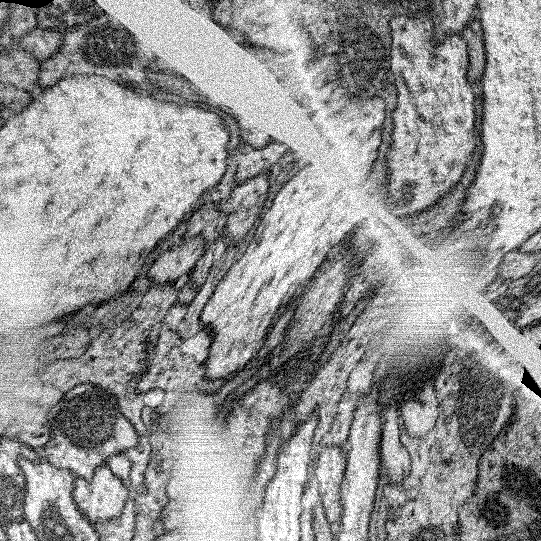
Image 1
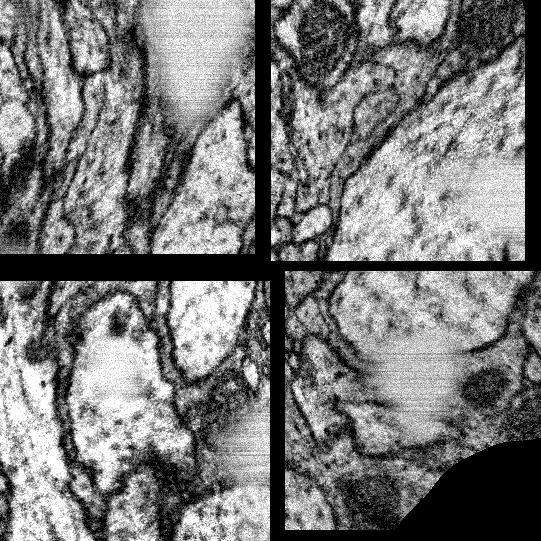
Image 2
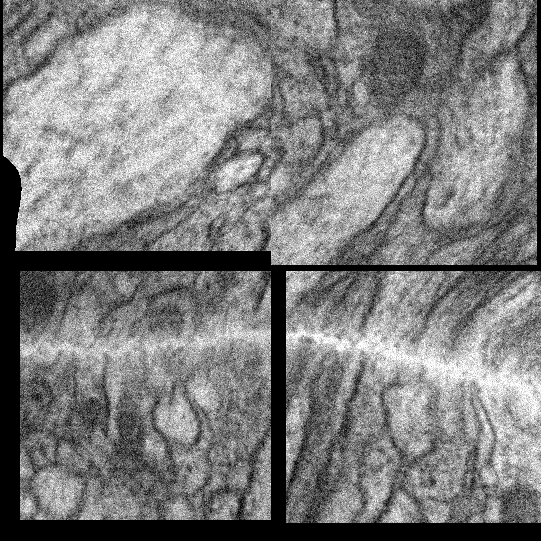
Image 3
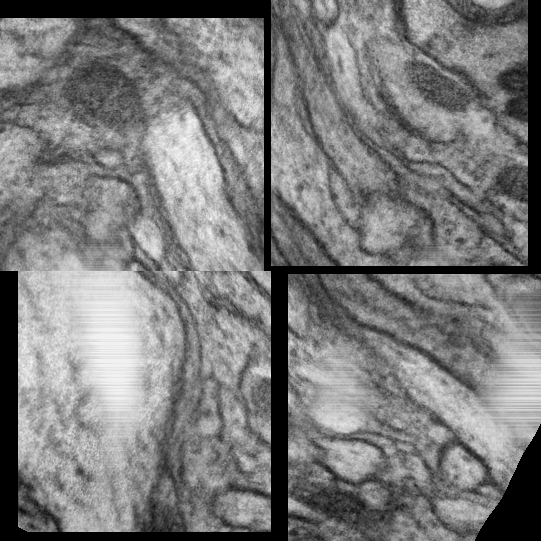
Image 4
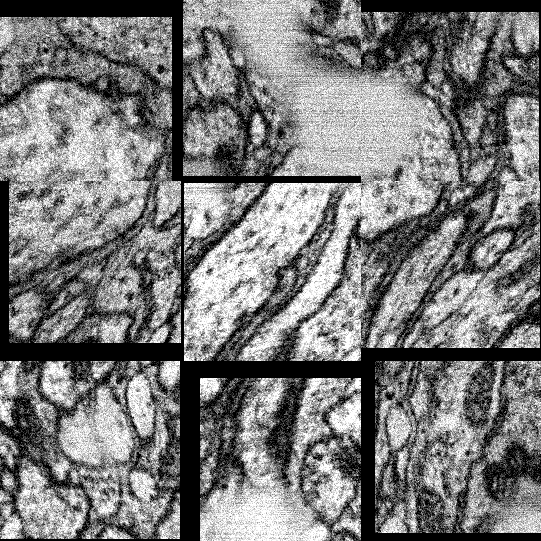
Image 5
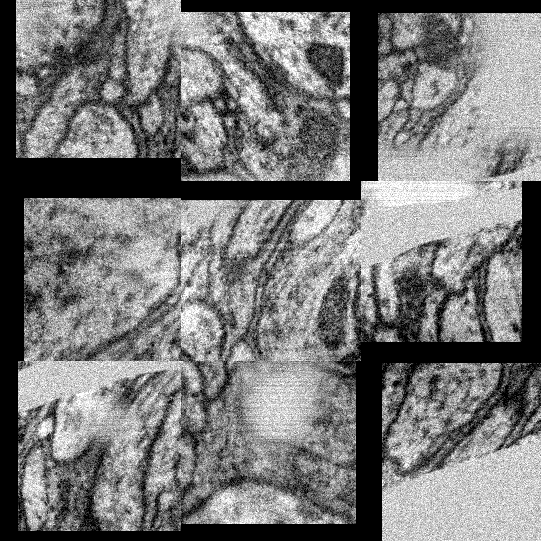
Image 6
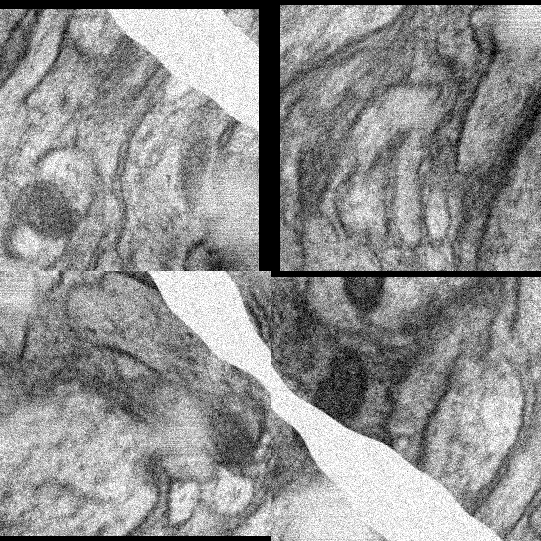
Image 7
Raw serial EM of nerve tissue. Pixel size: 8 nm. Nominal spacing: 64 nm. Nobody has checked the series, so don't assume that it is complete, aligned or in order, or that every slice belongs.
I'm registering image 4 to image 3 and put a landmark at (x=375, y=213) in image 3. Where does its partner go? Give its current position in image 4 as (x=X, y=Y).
(x=215, y=165)

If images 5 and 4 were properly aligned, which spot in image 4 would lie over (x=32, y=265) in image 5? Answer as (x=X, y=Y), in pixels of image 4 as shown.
(x=164, y=430)

